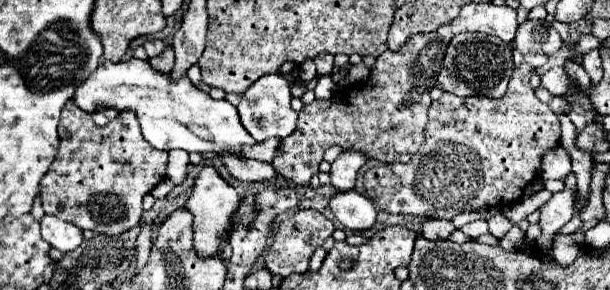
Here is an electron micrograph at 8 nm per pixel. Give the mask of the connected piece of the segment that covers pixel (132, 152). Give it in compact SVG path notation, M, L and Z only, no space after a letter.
M67 101L61 111L59 121L59 153L51 163L47 175L41 179L41 203L47 215L55 215L63 221L77 225L79 229L91 229L105 235L119 235L133 229L141 221L141 203L151 189L165 179L167 169L167 151L153 149L141 135L139 121L135 113L123 111L105 127L93 123L91 115L81 111L73 101Z

